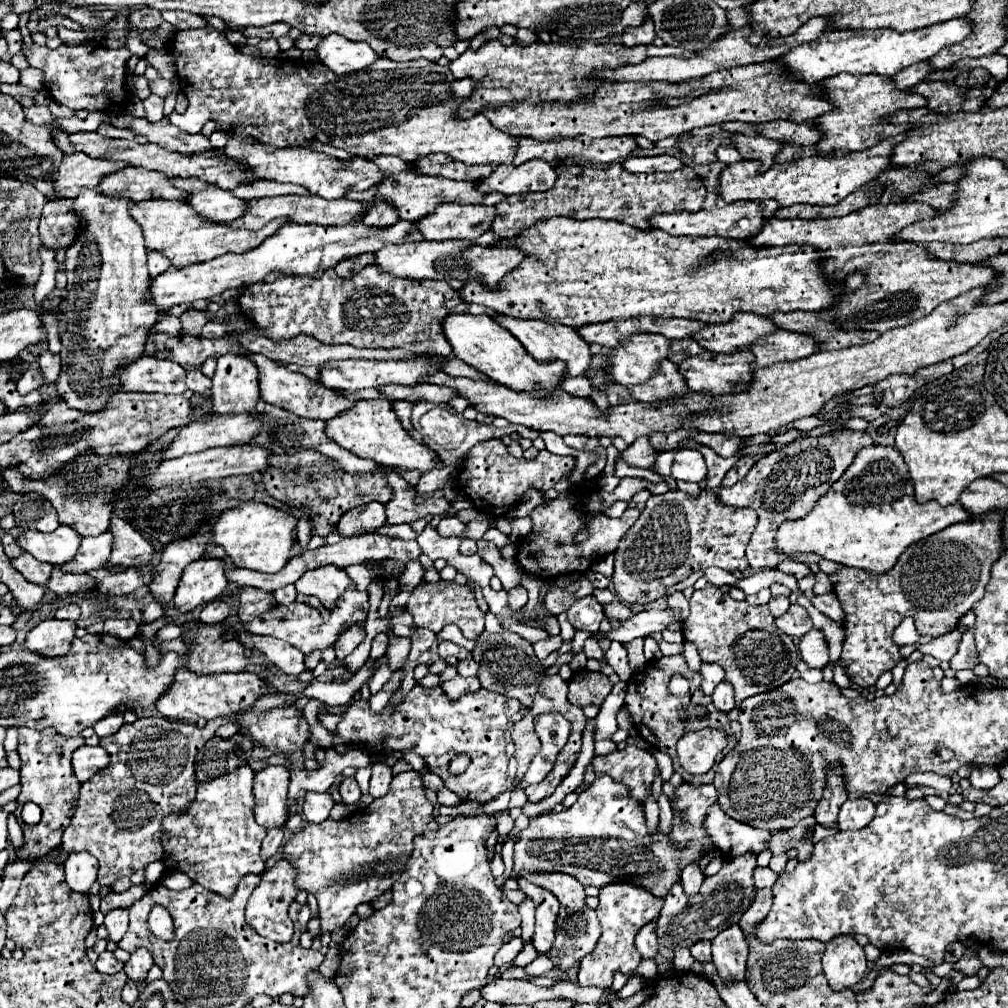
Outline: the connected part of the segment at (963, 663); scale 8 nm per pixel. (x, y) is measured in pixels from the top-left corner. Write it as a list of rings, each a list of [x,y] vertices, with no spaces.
[[[969,627],[967,633],[963,633],[963,639],[959,643],[959,651],[955,653],[955,657],[949,663],[951,663],[953,671],[973,669],[979,663],[977,649],[975,649],[975,639],[973,639],[973,627]]]

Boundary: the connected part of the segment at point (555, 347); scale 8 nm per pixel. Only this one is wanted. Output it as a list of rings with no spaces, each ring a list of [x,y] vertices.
[[[495,315],[493,319],[501,327],[505,327],[513,337],[517,337],[523,343],[523,347],[529,351],[529,355],[533,355],[537,361],[551,361],[551,359],[565,361],[567,377],[577,377],[589,369],[589,363],[591,363],[589,345],[577,335],[577,331],[573,327],[551,325],[551,323],[543,323],[543,321],[535,321],[535,319],[515,319],[515,317],[507,317],[507,315]]]

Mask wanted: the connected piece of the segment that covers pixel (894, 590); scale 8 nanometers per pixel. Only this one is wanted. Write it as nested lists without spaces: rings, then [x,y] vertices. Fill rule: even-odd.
[[[985,513],[979,519],[949,525],[943,531],[909,545],[905,555],[913,561],[897,561],[895,567],[883,575],[871,575],[855,567],[843,567],[839,573],[829,575],[845,613],[841,665],[853,683],[871,687],[883,671],[889,671],[899,663],[900,647],[893,641],[893,631],[905,617],[915,619],[919,635],[939,637],[951,631],[983,597],[991,565],[1003,551],[999,521],[1003,521],[1001,513]],[[961,549],[963,561],[955,561]]]

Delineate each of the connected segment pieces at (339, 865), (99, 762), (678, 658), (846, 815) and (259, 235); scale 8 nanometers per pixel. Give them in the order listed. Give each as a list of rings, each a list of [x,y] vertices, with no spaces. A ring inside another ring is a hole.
[[[407,771],[393,777],[389,785],[389,793],[381,799],[375,799],[367,809],[357,809],[351,819],[333,821],[327,819],[319,825],[305,823],[299,833],[295,833],[291,839],[287,839],[281,859],[291,861],[291,865],[297,869],[295,887],[299,891],[307,891],[315,897],[321,895],[321,933],[335,931],[345,925],[345,921],[353,915],[355,907],[361,903],[371,903],[375,897],[383,895],[391,889],[391,885],[401,877],[407,857],[413,849],[413,839],[427,831],[437,829],[439,823],[433,819],[433,803],[425,795],[425,787],[421,781],[419,771]]]
[[[89,745],[79,747],[71,759],[73,773],[79,779],[79,783],[85,783],[91,775],[101,771],[107,763],[109,763],[107,751],[103,747],[89,747]]]
[[[673,655],[673,657],[661,657],[661,659],[655,659],[655,661],[649,661],[647,667],[641,671],[641,673],[635,673],[631,675],[629,683],[627,683],[627,695],[625,695],[625,707],[629,709],[633,721],[635,721],[635,729],[639,731],[639,735],[643,737],[645,743],[649,743],[651,747],[667,753],[671,759],[673,759],[673,767],[675,771],[683,777],[685,783],[689,785],[705,785],[705,783],[713,783],[713,773],[705,773],[705,775],[691,775],[687,773],[681,765],[679,765],[679,759],[677,759],[677,751],[675,751],[675,745],[679,741],[679,737],[683,737],[685,731],[697,731],[697,729],[703,729],[703,727],[717,727],[717,729],[731,729],[729,727],[729,719],[725,713],[719,713],[713,705],[711,705],[711,699],[701,693],[701,677],[697,671],[691,671],[685,663],[685,657],[683,655]],[[679,673],[683,675],[689,685],[691,685],[691,691],[685,699],[679,699],[675,695],[669,693],[669,679]],[[697,705],[703,705],[707,709],[707,717],[701,717],[695,707]],[[685,707],[689,713],[691,719],[689,721],[679,721],[679,709]]]
[[[857,797],[849,799],[843,803],[839,811],[839,821],[837,827],[841,831],[853,831],[853,829],[863,829],[867,823],[871,823],[875,817],[875,803],[869,801],[867,797]]]
[[[151,199],[141,203],[131,203],[129,207],[131,217],[143,227],[145,245],[149,251],[161,251],[177,269],[183,269],[187,265],[211,261],[225,253],[247,253],[249,249],[255,249],[261,245],[267,237],[271,237],[285,221],[271,221],[259,231],[249,229],[235,229],[225,223],[209,223],[201,219],[187,201],[165,201],[165,199]]]

